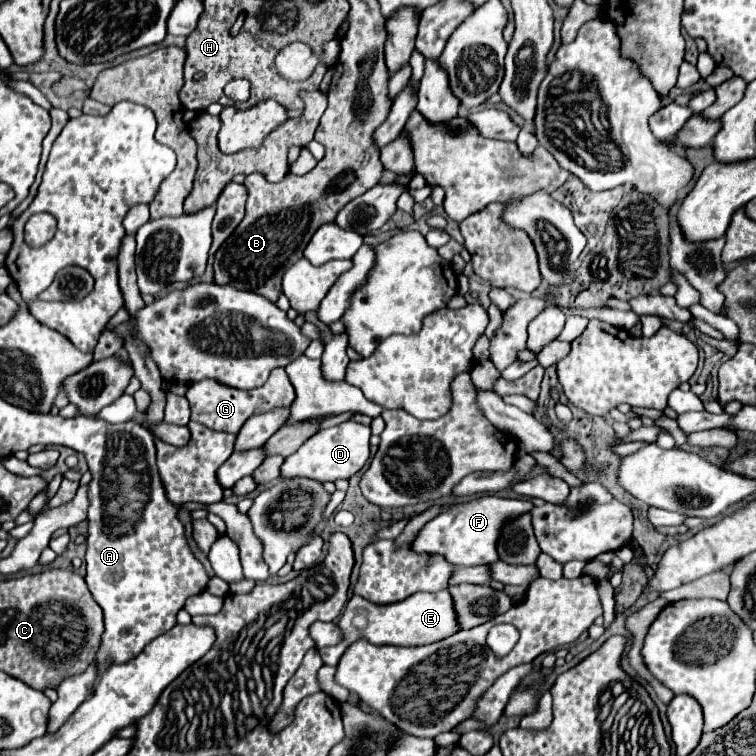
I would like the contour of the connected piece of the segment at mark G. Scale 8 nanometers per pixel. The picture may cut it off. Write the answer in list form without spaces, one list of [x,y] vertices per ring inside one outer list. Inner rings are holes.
[[[274,368],[270,372],[270,378],[266,380],[266,384],[256,388],[256,390],[224,388],[222,384],[216,384],[214,380],[202,380],[202,382],[190,384],[186,390],[186,400],[190,402],[190,410],[192,410],[190,418],[194,422],[200,422],[212,430],[232,432],[232,434],[236,434],[242,428],[242,424],[254,414],[268,412],[272,408],[290,408],[292,396],[294,396],[292,384],[290,384],[284,368]]]

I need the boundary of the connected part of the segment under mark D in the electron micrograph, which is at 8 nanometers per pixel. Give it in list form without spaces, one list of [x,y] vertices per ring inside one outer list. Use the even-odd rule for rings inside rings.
[[[350,420],[338,426],[320,430],[316,432],[316,436],[306,440],[304,446],[298,448],[298,452],[286,458],[282,466],[282,478],[308,476],[320,482],[326,482],[326,480],[336,482],[338,478],[350,478],[352,474],[356,474],[366,464],[368,456],[370,456],[370,426]]]

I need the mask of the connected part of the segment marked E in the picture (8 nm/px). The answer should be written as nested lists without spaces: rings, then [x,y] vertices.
[[[440,590],[436,594],[420,592],[418,596],[410,596],[408,600],[402,600],[400,604],[390,604],[388,608],[380,608],[378,604],[372,604],[360,596],[352,596],[350,602],[346,604],[344,614],[340,616],[338,626],[344,634],[344,640],[336,646],[318,650],[324,664],[328,664],[328,666],[338,666],[346,648],[362,636],[368,638],[372,644],[378,644],[378,646],[380,644],[422,646],[422,644],[432,644],[432,642],[444,640],[444,638],[448,638],[460,630],[456,610],[454,610],[454,600],[452,600],[448,590]]]

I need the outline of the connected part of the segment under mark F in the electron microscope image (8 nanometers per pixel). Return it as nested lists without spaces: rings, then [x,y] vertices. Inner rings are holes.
[[[484,496],[466,504],[458,504],[452,510],[440,512],[436,518],[424,524],[412,542],[412,550],[418,554],[440,554],[454,566],[478,566],[492,564],[496,556],[496,540],[506,520],[524,514],[532,508],[528,500],[510,500],[498,496]]]

